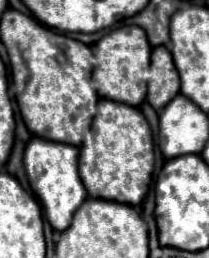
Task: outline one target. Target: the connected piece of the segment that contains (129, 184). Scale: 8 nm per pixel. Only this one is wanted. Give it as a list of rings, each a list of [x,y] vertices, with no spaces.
[[[99,100],[97,116],[95,116],[95,150],[91,154],[79,154],[79,176],[89,192],[91,198],[121,202],[129,206],[137,206],[143,202],[147,190],[153,181],[154,172],[154,143],[151,138],[151,128],[139,108],[113,102],[113,100]]]

